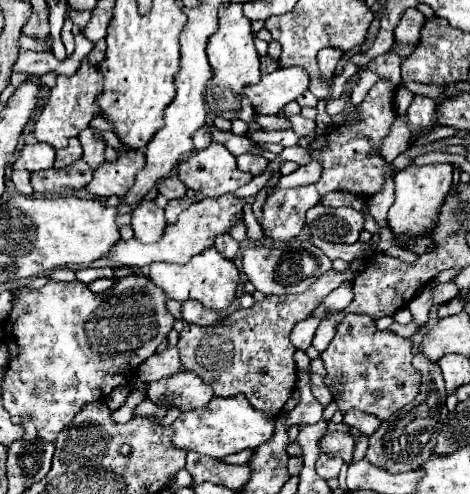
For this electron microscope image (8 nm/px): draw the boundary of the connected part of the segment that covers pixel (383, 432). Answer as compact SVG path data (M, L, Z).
M420 352L414 356L412 366L420 372L420 378L422 378L416 400L408 404L408 408L400 408L400 412L394 412L388 420L382 420L380 428L370 436L370 446L366 452L366 458L372 464L392 474L416 470L424 460L428 460L436 446L440 428L444 426L444 420L448 418L448 408L446 408L448 394L444 388L440 366L426 360Z

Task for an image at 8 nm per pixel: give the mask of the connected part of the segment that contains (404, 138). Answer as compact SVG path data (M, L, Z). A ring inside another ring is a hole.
M397 114L396 118L394 118L394 124L392 124L392 128L388 132L388 136L380 144L380 154L384 156L386 164L392 162L400 152L404 152L408 148L410 140L412 140L412 136L408 134L406 122L402 120L402 116Z

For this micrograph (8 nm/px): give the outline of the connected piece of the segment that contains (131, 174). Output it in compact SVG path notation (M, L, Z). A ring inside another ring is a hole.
M142 150L122 152L116 158L116 162L102 162L100 168L94 170L94 178L86 186L86 190L92 196L100 196L100 198L108 198L108 196L124 198L130 186L134 184L136 172L142 170L142 166L144 166Z

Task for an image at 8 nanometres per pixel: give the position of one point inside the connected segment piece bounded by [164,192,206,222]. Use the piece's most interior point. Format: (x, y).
(174, 207)

